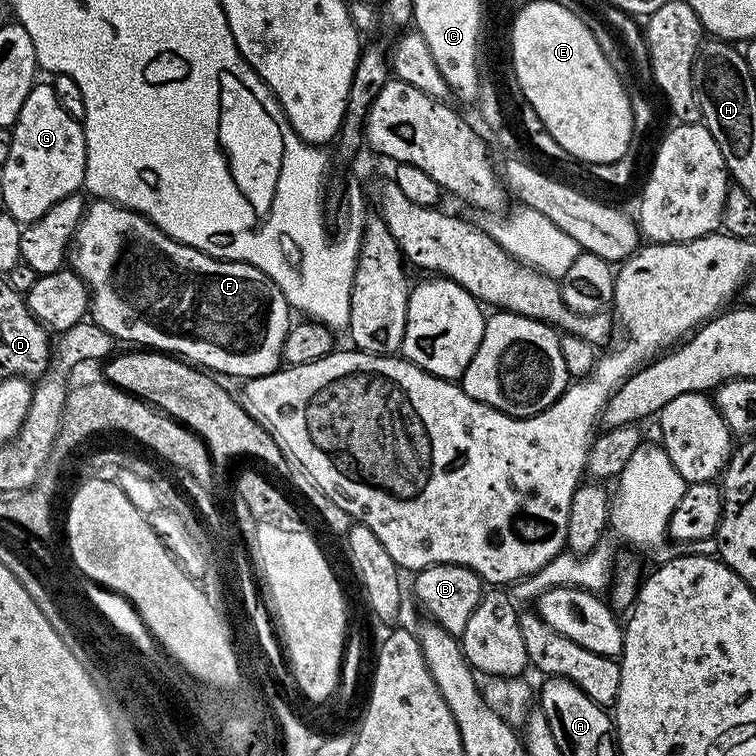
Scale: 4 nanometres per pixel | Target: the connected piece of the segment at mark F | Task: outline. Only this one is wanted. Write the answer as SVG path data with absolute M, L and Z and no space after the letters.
M93 199L85 207L80 223L77 224L75 232L72 233L70 247L66 252L66 260L73 272L80 276L90 293L90 320L97 324L100 329L117 341L129 340L132 346L147 346L152 350L159 350L169 354L175 354L201 369L212 374L225 372L228 376L241 376L241 381L250 382L256 376L265 376L277 371L281 367L284 354L284 339L290 327L290 309L288 300L278 290L278 286L262 270L250 266L241 260L219 260L213 256L208 256L204 252L199 252L196 248L186 246L174 238L170 238L166 233L153 224L152 221L141 214L133 212L131 208L123 208L121 204L114 204L111 200Z

